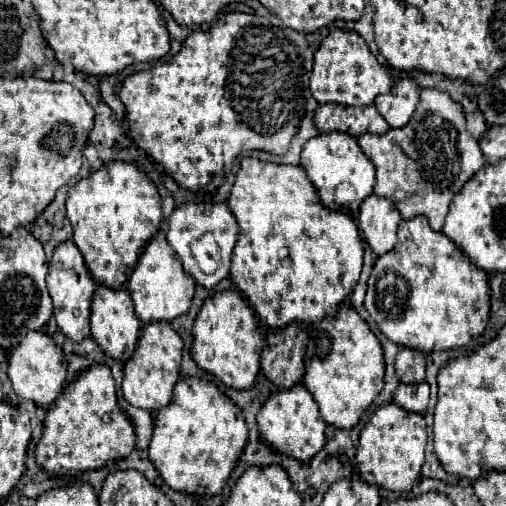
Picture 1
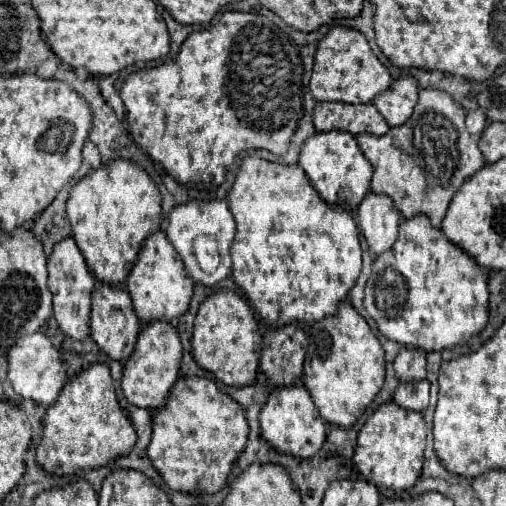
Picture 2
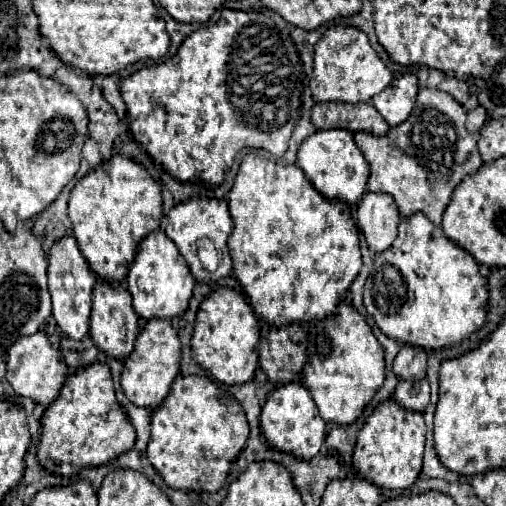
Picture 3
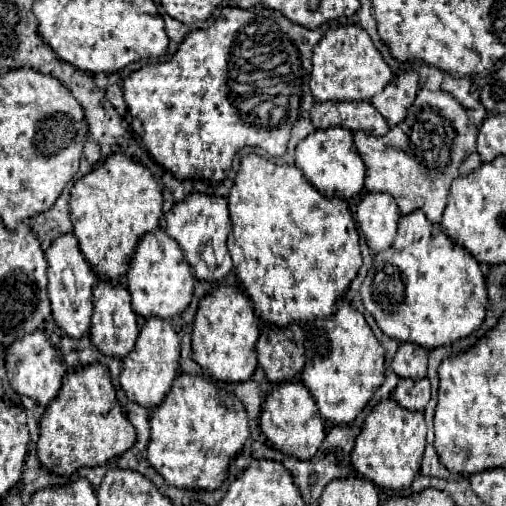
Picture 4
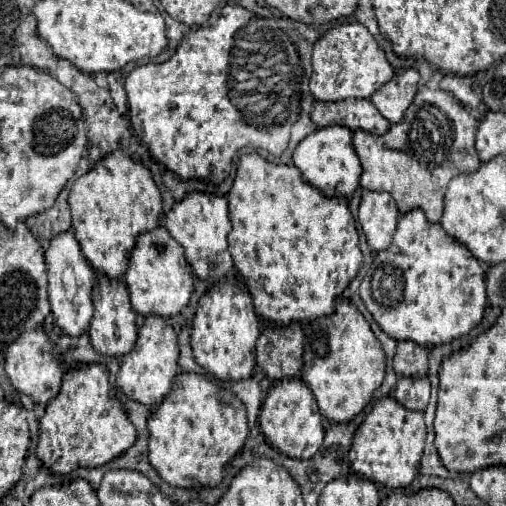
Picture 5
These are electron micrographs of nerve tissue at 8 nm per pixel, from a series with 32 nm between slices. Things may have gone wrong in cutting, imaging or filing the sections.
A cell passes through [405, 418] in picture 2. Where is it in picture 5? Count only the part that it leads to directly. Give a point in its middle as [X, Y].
[388, 448]

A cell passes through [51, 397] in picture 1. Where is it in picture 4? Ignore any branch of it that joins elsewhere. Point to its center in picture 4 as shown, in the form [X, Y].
[35, 369]

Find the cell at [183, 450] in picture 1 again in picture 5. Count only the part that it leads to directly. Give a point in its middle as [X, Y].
[199, 428]

